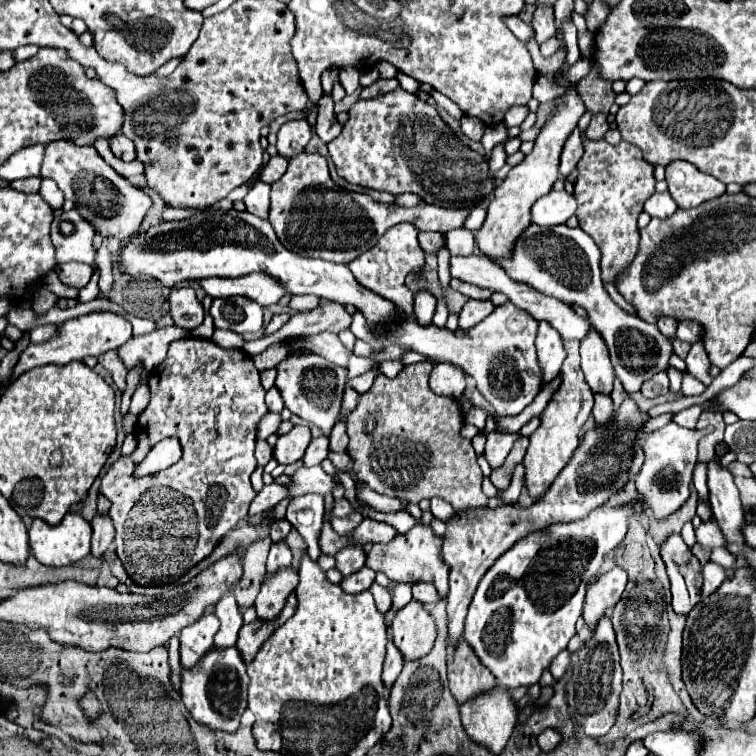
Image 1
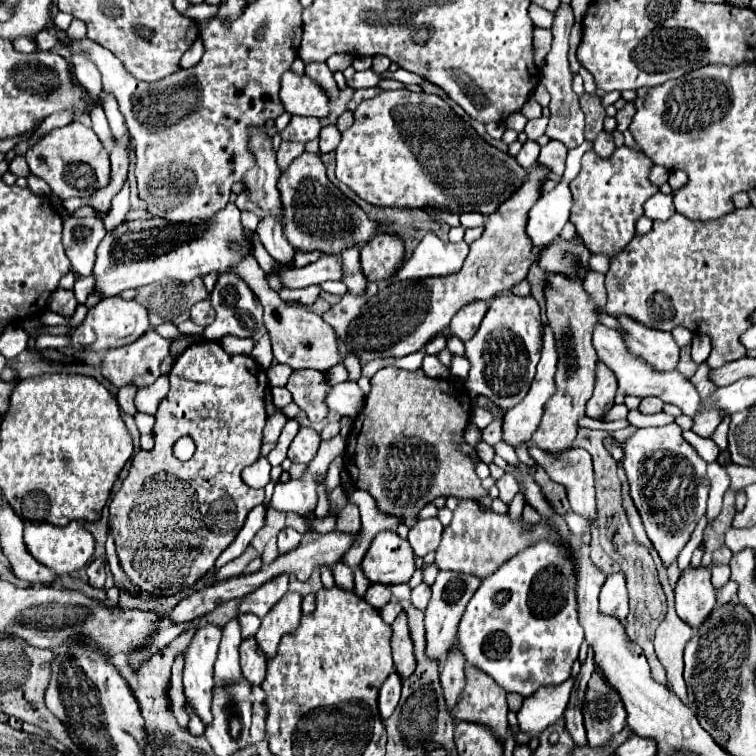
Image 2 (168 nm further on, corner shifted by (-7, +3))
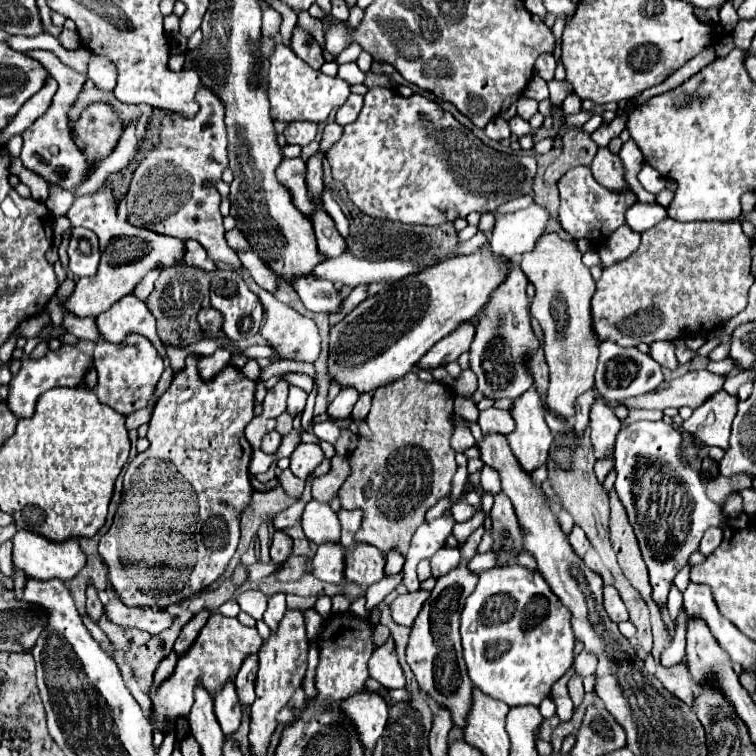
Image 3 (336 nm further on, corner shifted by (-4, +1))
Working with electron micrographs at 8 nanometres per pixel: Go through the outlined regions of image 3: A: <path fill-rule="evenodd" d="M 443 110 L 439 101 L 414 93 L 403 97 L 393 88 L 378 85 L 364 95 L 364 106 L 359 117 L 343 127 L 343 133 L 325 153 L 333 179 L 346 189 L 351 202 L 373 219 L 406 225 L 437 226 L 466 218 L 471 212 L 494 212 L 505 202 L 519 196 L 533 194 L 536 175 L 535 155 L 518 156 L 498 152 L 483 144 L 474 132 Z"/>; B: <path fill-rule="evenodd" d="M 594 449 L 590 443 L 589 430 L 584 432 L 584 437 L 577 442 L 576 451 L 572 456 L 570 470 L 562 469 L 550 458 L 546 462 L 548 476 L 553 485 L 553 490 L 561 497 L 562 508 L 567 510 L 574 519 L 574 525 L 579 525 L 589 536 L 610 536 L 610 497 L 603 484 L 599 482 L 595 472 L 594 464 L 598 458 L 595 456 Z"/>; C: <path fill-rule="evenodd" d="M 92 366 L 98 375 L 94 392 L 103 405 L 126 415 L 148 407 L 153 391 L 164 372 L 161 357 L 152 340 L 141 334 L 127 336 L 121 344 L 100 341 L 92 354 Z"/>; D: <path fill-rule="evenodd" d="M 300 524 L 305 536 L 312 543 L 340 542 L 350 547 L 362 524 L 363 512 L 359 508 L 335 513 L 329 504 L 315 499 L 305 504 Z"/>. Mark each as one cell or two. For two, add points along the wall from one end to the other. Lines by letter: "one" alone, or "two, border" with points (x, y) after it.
A: one
B: one
C: one
D: two, border (336, 513), (339, 522), (340, 541)

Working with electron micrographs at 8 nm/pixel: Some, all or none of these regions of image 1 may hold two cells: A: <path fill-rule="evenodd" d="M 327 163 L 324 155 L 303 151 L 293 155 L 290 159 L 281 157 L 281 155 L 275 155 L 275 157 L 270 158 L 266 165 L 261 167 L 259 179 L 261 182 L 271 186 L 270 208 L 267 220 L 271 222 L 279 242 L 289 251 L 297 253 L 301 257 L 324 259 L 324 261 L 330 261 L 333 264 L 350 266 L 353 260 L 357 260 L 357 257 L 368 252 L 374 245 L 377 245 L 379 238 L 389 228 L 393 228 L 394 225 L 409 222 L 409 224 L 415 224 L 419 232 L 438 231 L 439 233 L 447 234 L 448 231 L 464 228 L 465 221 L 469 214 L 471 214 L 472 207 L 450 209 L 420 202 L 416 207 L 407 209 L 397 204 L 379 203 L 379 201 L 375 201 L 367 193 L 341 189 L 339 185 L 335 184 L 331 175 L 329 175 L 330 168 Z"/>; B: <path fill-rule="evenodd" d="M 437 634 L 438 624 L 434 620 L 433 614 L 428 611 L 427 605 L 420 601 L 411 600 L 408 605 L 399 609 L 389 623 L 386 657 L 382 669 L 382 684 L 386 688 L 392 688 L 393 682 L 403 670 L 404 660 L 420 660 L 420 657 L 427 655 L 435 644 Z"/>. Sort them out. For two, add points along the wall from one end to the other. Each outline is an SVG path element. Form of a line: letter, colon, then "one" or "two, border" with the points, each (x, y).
A: two, border (289, 159), (284, 173), (270, 185)
B: two, border (389, 635), (392, 636), (395, 647), (404, 659)

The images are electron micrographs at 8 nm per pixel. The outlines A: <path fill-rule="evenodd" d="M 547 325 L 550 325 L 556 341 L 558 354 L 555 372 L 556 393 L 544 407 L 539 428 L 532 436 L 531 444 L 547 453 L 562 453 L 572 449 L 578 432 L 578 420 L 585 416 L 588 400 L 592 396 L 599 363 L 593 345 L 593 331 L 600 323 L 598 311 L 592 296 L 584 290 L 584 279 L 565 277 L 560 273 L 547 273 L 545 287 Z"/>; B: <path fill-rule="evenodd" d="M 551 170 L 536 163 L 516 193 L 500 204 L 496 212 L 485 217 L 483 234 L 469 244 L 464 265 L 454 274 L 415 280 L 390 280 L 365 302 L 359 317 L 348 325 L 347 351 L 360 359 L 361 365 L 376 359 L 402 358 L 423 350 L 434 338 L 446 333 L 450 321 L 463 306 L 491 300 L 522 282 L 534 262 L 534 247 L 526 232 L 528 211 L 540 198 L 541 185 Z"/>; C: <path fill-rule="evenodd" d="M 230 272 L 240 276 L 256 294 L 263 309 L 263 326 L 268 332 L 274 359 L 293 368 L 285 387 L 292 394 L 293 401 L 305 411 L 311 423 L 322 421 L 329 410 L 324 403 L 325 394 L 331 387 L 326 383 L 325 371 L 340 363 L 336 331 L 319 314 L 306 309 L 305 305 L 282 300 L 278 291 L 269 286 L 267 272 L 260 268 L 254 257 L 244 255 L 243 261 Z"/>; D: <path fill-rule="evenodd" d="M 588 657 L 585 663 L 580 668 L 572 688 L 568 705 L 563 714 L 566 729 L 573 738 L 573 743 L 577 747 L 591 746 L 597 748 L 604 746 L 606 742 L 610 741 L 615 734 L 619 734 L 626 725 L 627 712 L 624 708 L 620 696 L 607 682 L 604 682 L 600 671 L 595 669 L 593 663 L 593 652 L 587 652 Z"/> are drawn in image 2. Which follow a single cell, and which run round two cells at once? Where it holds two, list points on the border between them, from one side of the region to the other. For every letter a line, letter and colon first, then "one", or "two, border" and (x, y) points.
A: one
B: one
C: two, border (293, 370), (313, 368), (324, 371)
D: two, border (595, 669), (586, 684), (581, 707), (582, 723), (587, 744)

